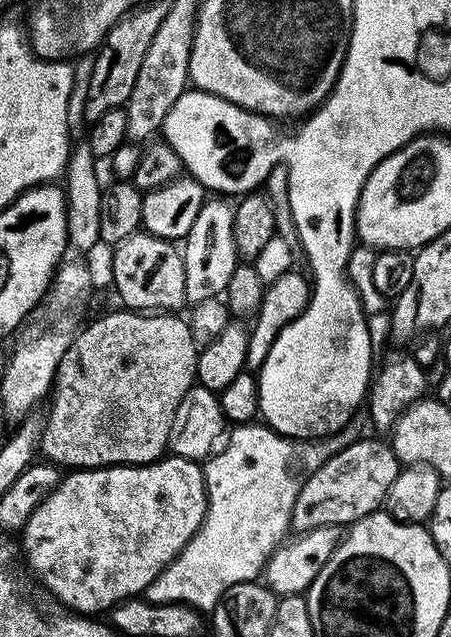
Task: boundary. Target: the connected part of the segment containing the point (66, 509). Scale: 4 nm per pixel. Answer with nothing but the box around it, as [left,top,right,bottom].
[21,456,207,616]

